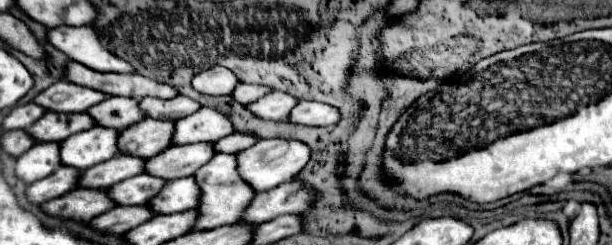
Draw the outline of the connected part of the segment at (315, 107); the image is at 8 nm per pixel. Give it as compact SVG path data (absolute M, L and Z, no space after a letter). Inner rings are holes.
M300 100L288 120L304 124L304 126L332 126L332 124L340 122L340 118L342 118L342 114L330 104Z

